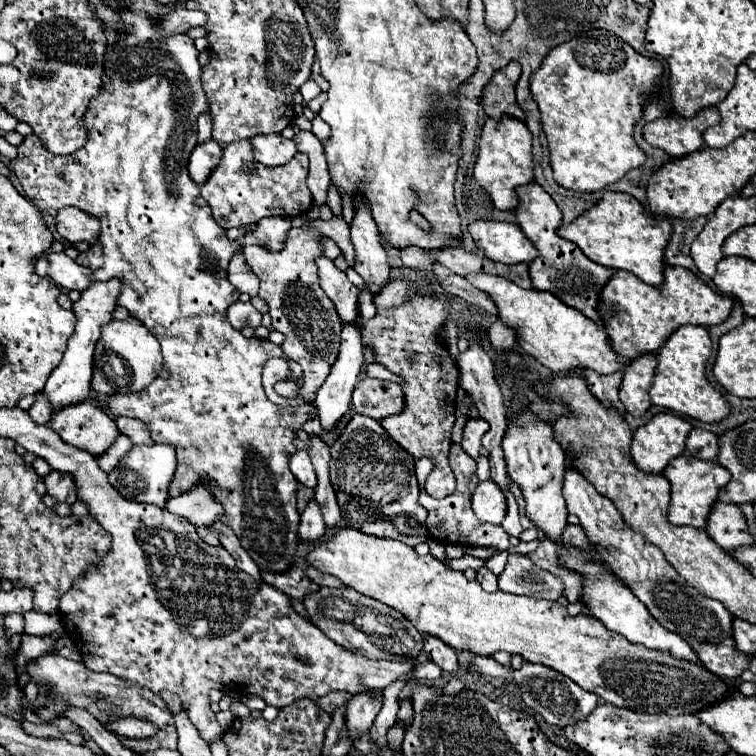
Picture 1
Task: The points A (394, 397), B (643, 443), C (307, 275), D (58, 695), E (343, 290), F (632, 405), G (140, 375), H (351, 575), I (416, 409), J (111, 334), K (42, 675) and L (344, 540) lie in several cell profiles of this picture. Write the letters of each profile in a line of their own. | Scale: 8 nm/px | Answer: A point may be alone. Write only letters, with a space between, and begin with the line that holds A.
A
B
C
D K
E
F
G J
H L
I

